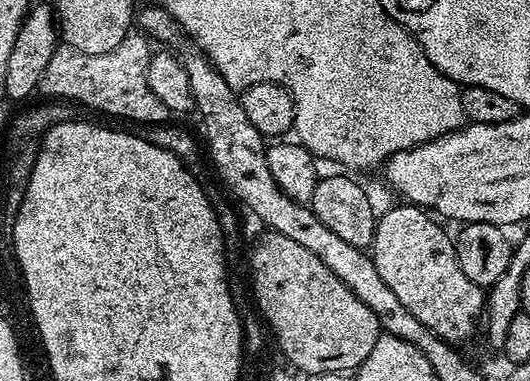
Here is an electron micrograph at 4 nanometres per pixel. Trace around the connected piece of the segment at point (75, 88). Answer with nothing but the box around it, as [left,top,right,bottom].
[39,34,170,125]

